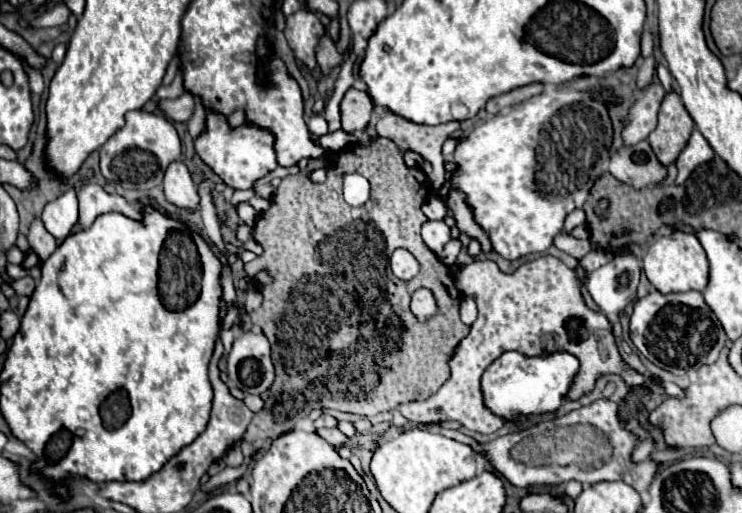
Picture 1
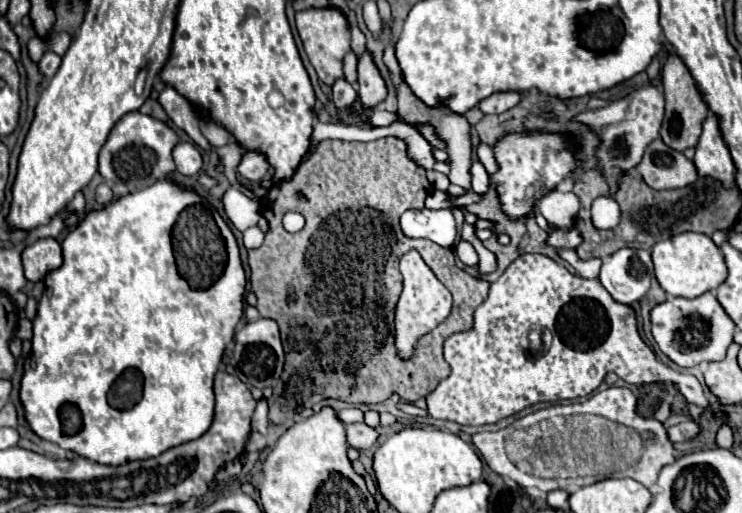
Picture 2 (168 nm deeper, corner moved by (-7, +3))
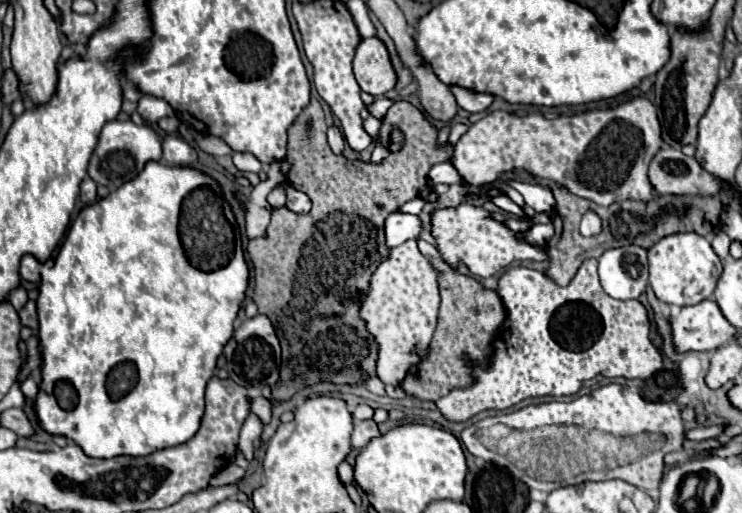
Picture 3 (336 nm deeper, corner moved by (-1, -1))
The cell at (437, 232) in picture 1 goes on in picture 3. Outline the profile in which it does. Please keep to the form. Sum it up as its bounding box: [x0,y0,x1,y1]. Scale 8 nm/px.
[386,212,422,248]

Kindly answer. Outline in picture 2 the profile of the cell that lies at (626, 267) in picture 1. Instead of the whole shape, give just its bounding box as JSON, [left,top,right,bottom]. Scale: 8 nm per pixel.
[600,248,654,304]

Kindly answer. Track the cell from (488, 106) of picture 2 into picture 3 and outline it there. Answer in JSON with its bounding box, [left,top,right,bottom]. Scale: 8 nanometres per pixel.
[450,86,494,114]

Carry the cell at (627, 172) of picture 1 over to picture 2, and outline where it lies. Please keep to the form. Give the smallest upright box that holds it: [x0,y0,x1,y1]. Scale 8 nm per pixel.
[636,138,698,190]

